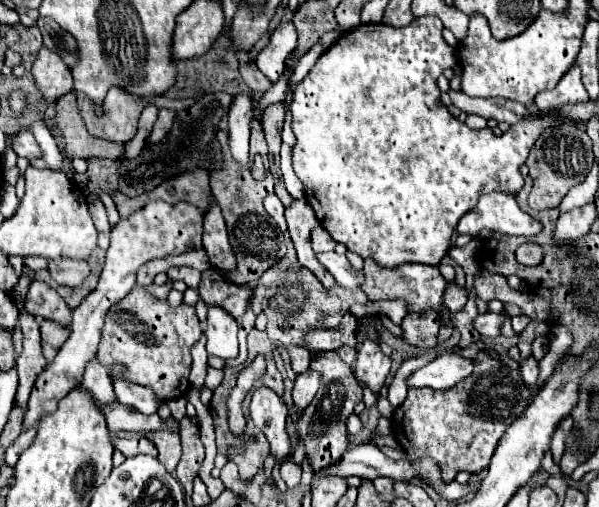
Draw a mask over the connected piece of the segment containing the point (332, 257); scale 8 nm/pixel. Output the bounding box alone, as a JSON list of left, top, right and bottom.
[317,252,365,290]

